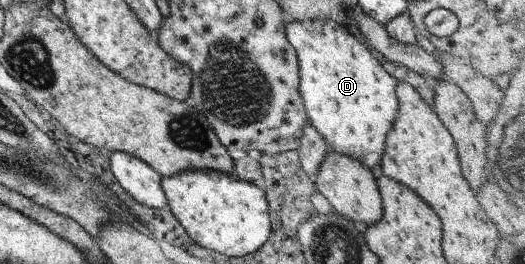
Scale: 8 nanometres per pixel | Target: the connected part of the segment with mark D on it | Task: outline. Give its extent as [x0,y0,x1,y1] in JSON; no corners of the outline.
[284,19,397,169]

